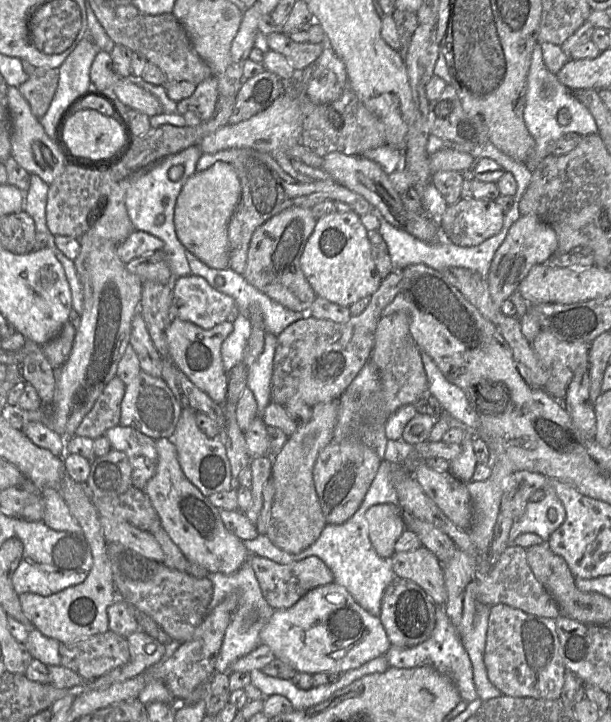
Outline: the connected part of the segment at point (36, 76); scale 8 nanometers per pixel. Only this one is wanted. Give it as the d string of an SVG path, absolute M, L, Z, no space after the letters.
M38 67L24 83L17 87L29 103L32 114L37 118L43 116L49 108L58 82L58 68Z

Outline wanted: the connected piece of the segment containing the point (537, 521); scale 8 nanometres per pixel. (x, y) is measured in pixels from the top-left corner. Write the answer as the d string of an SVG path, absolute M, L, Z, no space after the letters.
M543 487L545 496L541 501L528 502L524 515L515 520L509 533L508 544L523 533L535 533L547 543L551 534L559 528L566 519L566 510L554 489Z

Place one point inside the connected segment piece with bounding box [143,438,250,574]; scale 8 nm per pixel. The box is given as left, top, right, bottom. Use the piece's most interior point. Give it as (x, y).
(193, 524)

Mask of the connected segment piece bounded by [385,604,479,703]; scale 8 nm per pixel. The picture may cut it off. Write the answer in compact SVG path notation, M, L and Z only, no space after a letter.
M436 605L435 609L436 622L430 637L426 641L410 648L398 648L391 645L385 654L386 659L390 667L431 666L435 668L440 673L448 676L456 685L461 699L470 703L479 698L474 684L471 660L461 642L458 631L445 611L446 605Z

